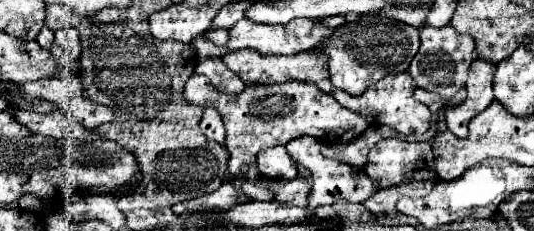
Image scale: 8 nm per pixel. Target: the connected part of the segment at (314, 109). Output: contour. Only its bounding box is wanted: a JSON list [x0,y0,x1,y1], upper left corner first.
[185,73,369,203]

